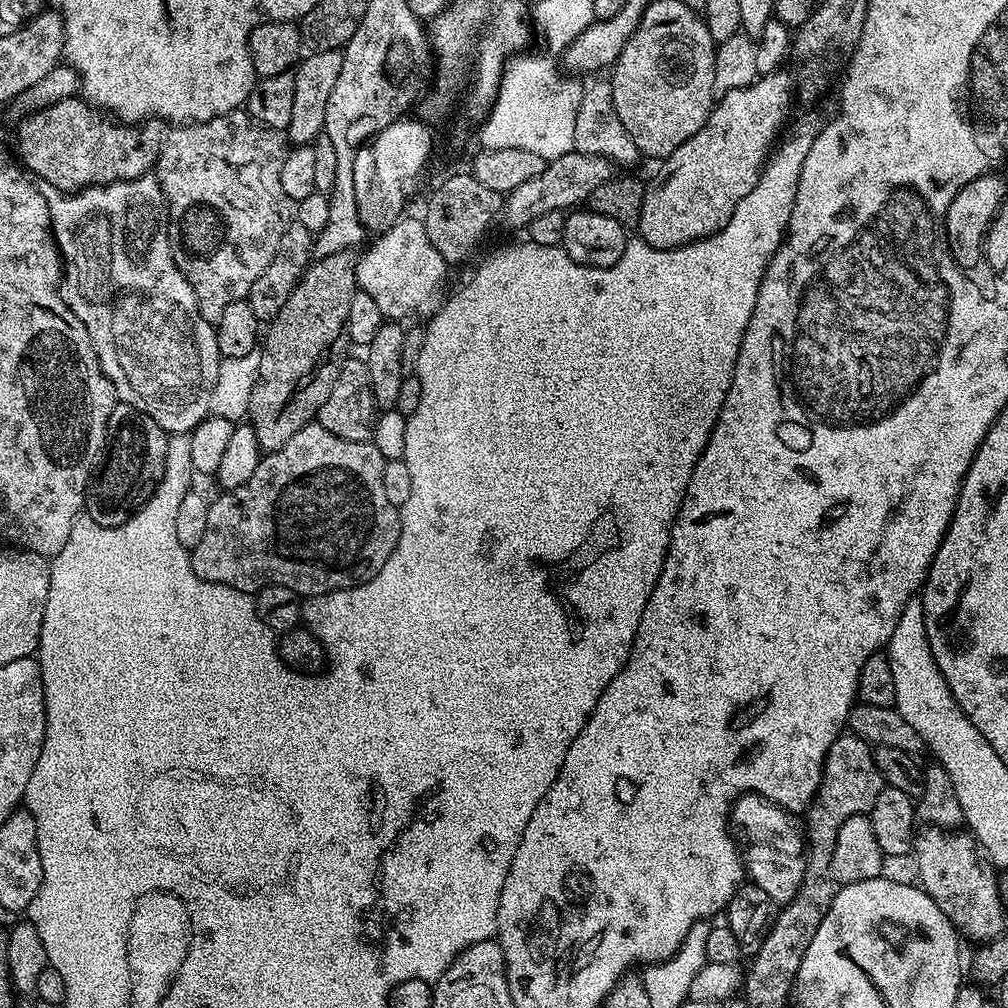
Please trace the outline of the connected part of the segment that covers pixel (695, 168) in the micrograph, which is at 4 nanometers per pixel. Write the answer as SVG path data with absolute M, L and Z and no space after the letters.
M784 71L765 72L750 86L723 93L715 101L702 130L686 138L678 150L666 157L661 163L664 165L653 174L652 181L647 181L644 190L639 239L655 248L681 248L683 244L714 235L719 228L726 226L726 222L730 222L730 214L734 214L738 202L742 202L742 198L746 198L746 194L750 194L760 181L760 173L774 148L772 143L788 120L792 96L794 100L794 76Z

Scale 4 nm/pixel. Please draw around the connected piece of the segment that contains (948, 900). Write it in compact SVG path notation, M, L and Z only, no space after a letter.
M925 827L917 831L914 845L916 856L916 876L924 887L924 892L929 901L940 907L940 916L947 923L953 924L958 929L961 937L987 942L998 938L1006 930L1004 912L1006 905L1000 901L1000 882L995 867L982 855L975 839L967 831L949 830L947 828Z

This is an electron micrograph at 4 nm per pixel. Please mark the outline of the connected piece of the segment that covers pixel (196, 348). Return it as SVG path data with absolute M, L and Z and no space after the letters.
M155 175L139 176L133 180L119 180L113 184L96 184L92 188L84 188L81 192L63 193L54 186L44 184L42 188L48 209L50 210L50 222L52 223L52 237L56 240L56 246L60 249L62 261L62 291L66 306L86 326L90 334L90 342L98 354L98 362L106 374L106 378L114 386L117 401L121 404L129 404L154 418L158 426L162 426L169 434L188 434L193 428L197 428L205 418L210 415L210 394L214 394L214 386L218 382L218 366L221 362L218 340L214 325L206 322L198 310L198 302L194 298L194 290L190 282L182 274L182 270L174 262L174 254L168 237L168 203L164 197L162 186L156 181Z

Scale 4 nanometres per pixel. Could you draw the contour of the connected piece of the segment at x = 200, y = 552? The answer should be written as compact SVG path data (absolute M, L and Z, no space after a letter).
M318 422L302 426L302 430L298 430L298 434L294 434L294 438L290 438L290 442L282 446L282 450L261 455L258 470L254 470L247 482L237 488L221 491L221 496L209 503L202 542L198 542L198 546L190 550L194 574L198 574L200 580L230 586L249 594L256 594L261 588L270 587L271 584L289 587L301 598L321 596L327 592L337 592L340 588L365 584L367 580L374 578L374 574L378 574L378 570L382 570L382 566L386 566L386 558L394 554L400 537L400 509L394 506L394 502L390 502L390 498L386 498L386 489L382 486L385 463L384 456L378 454L375 446L367 440L350 442L346 438L338 438L338 434L330 434L330 430L326 430Z

